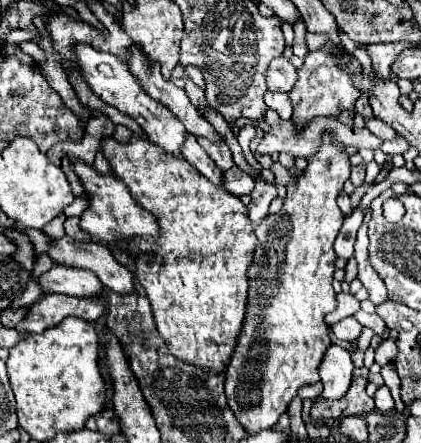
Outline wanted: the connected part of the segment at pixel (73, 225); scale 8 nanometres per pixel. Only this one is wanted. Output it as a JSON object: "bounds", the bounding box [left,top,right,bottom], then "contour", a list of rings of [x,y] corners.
{"bounds":[65,218,91,242],"contour":[[[67,218],[65,220],[65,234],[75,238],[75,240],[81,240],[81,242],[91,242],[89,236],[81,234],[81,230],[79,230],[79,218]]]}

